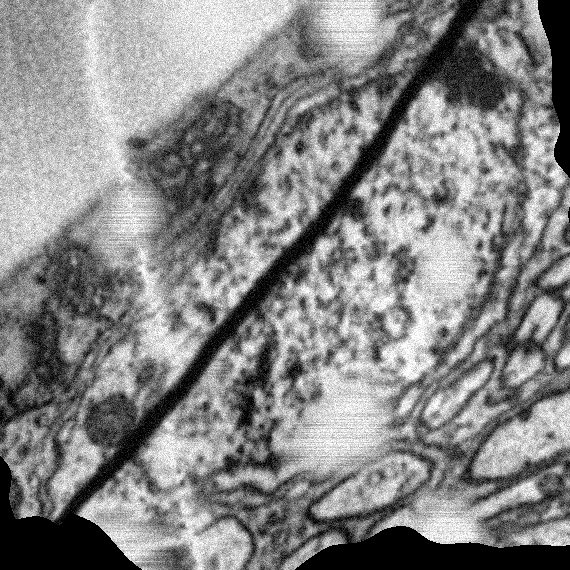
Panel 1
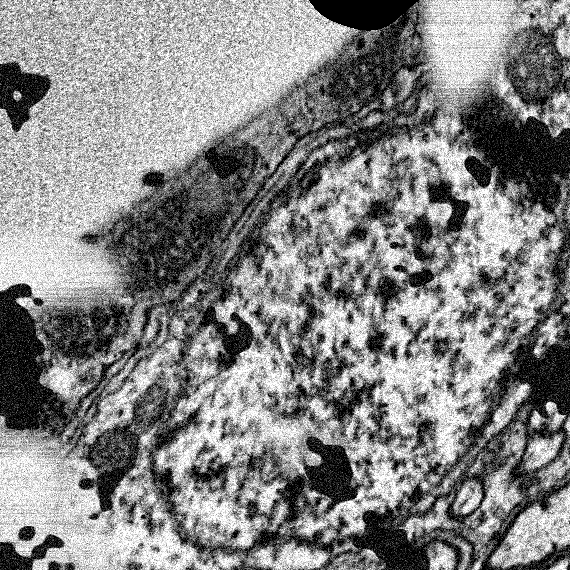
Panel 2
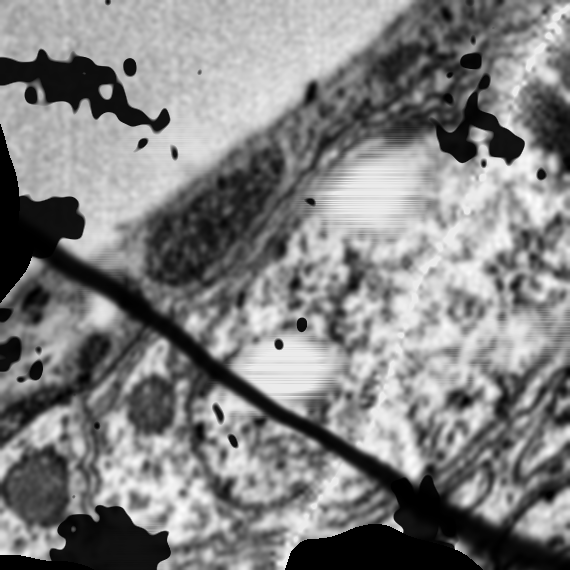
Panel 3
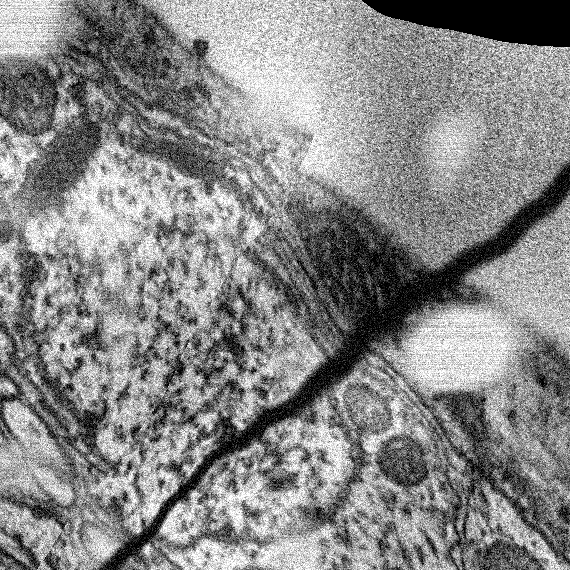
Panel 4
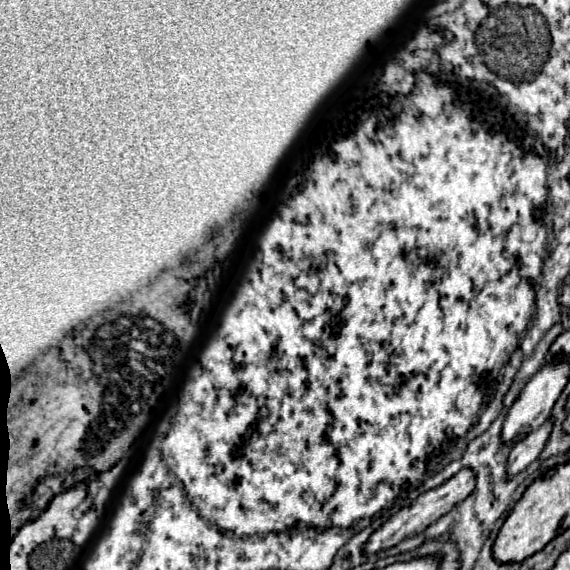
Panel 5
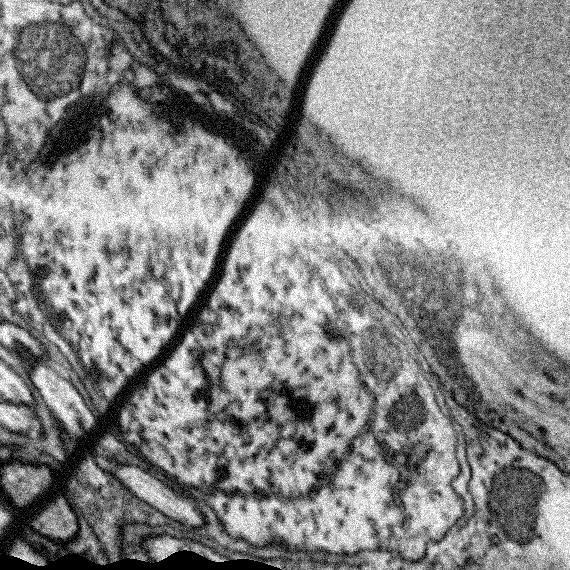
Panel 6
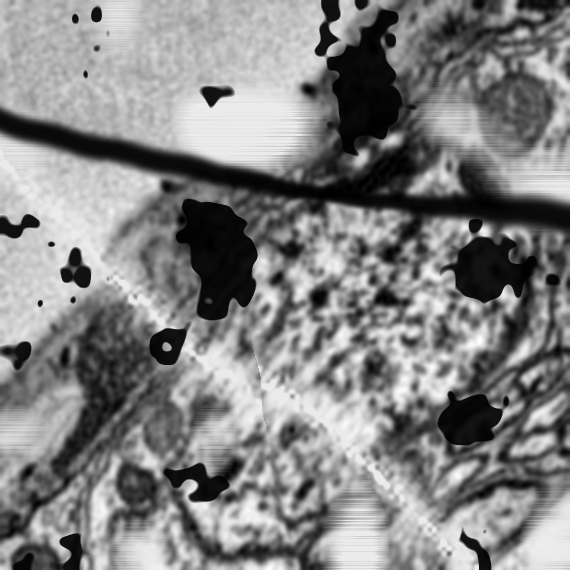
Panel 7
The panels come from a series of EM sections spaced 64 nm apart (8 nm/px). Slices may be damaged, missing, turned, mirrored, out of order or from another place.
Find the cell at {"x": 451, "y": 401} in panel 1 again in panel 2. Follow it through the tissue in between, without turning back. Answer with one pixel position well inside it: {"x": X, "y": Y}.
{"x": 473, "y": 493}

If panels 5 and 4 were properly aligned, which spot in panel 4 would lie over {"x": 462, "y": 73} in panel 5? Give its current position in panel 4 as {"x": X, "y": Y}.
{"x": 77, "y": 128}

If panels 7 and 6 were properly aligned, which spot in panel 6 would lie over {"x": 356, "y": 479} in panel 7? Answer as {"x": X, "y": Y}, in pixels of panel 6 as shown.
{"x": 172, "y": 461}

